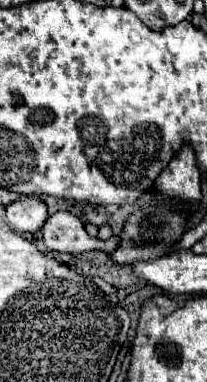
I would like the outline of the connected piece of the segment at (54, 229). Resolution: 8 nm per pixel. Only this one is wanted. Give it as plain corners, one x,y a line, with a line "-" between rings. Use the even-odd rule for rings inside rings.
60,210
48,216
48,220
42,226
42,238
50,252
70,252
70,254
96,249
112,252
120,243
117,236
106,241
88,236
80,218
68,210

